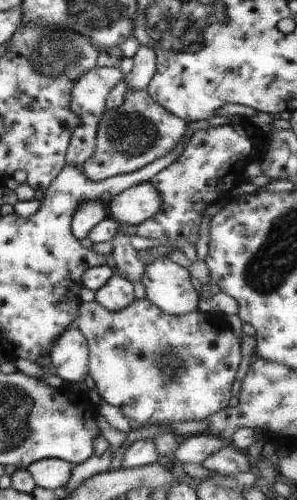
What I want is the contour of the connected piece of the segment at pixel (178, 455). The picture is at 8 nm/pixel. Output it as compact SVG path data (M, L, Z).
M197 433L183 440L178 448L174 451L170 460L179 461L181 463L201 463L207 456L213 455L214 451L224 446L230 445L230 441L213 436Z

